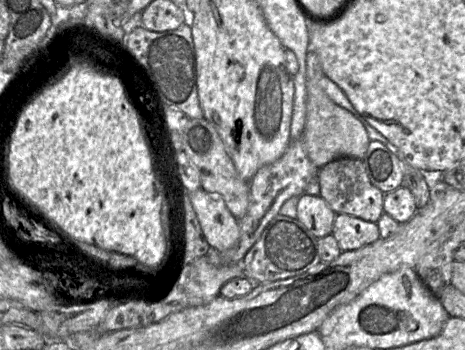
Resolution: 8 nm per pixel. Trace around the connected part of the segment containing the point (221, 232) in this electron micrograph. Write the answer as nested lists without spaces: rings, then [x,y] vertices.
[[[202,188],[191,192],[189,197],[210,247],[218,251],[232,248],[239,239],[240,228],[224,200]]]

